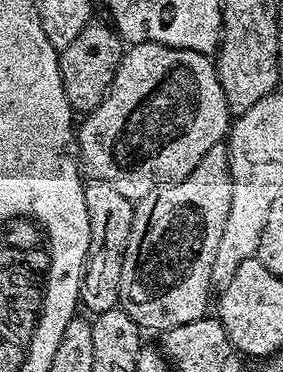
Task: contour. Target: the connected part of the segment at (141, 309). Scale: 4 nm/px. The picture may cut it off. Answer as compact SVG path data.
M219 143L193 166L185 178L171 184L162 184L135 204L133 230L129 234L129 246L125 250L125 262L121 266L121 294L119 307L140 329L152 328L156 334L167 332L185 322L197 322L208 315L207 303L212 303L213 258L217 258L217 246L225 230L225 218L229 218L229 206L233 202L233 178L227 157L226 143Z

